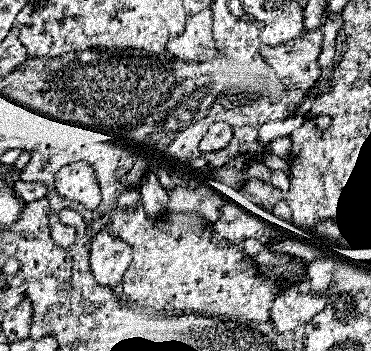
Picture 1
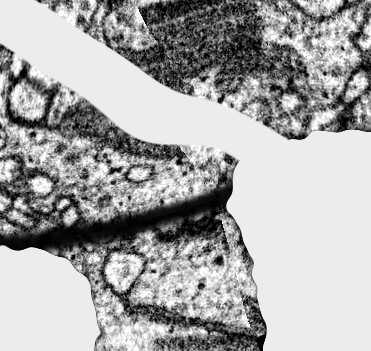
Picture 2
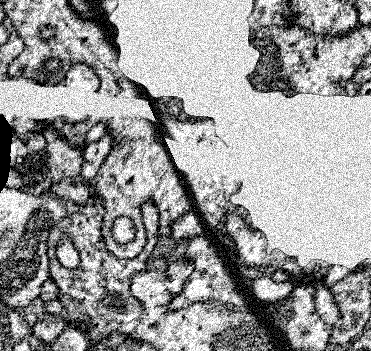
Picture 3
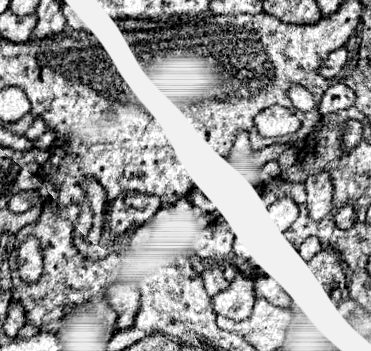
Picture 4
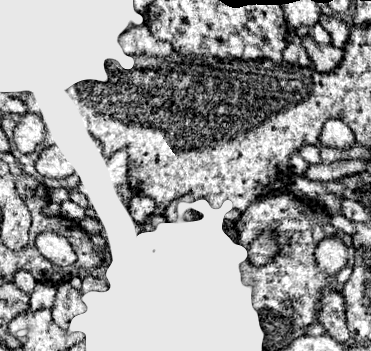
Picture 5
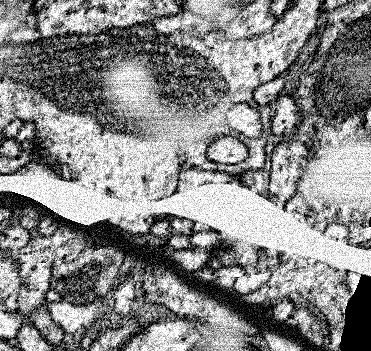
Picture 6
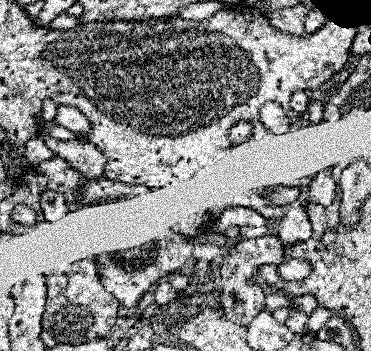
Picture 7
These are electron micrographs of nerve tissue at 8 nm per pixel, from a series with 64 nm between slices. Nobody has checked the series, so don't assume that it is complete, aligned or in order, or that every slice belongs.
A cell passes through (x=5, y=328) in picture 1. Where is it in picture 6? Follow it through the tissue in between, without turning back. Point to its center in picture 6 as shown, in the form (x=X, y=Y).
(x=32, y=343)

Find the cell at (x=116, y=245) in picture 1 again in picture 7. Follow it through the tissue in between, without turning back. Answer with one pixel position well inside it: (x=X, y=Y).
(x=142, y=342)

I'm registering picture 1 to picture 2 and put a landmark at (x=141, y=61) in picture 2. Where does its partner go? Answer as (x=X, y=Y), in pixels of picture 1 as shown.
(x=60, y=64)

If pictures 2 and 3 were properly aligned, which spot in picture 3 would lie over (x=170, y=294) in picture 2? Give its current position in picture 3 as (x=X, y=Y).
(x=224, y=288)

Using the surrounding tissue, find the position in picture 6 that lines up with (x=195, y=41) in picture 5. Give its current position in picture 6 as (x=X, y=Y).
(x=136, y=14)

